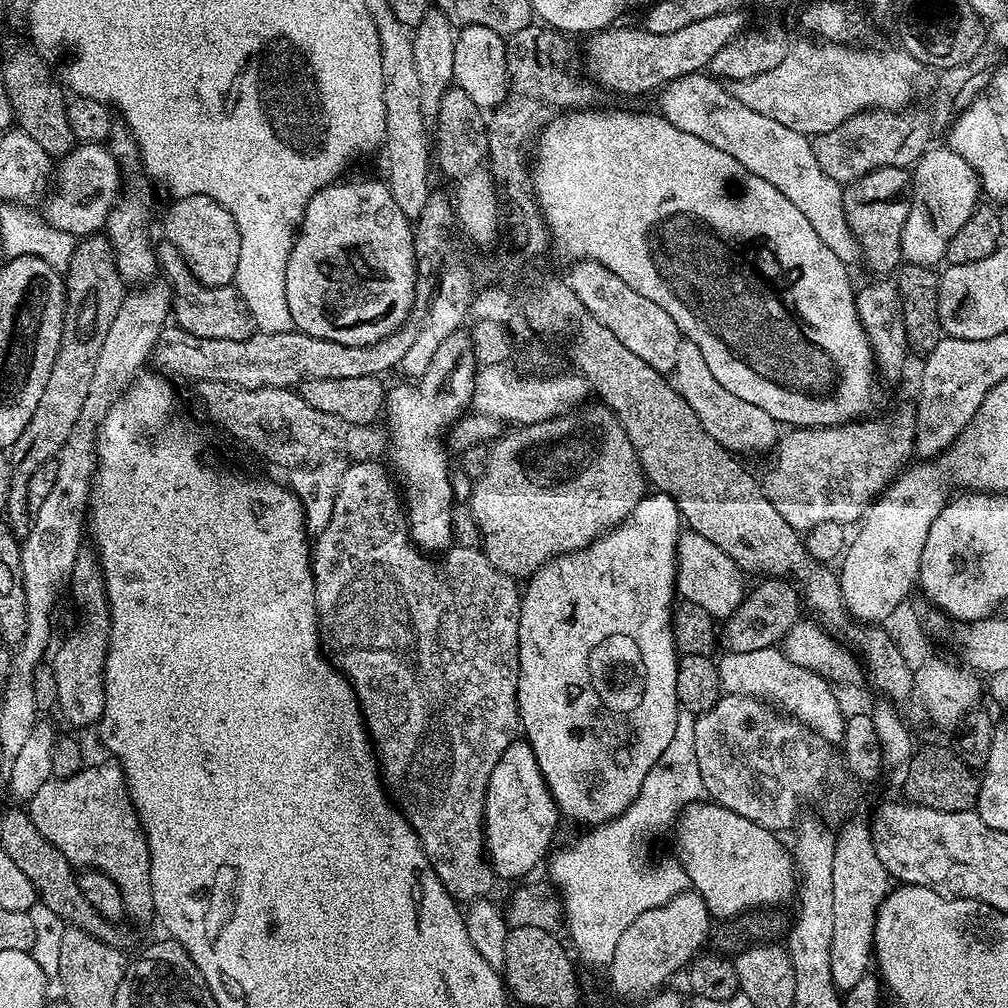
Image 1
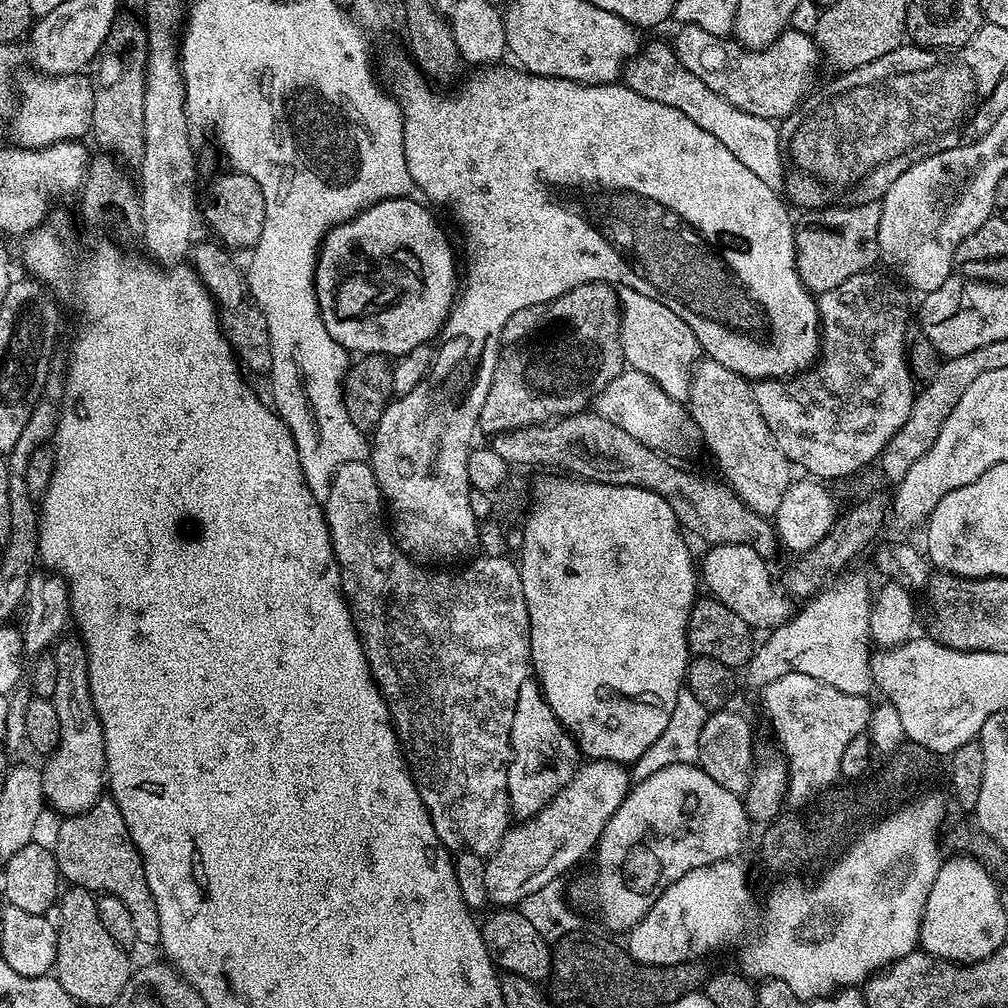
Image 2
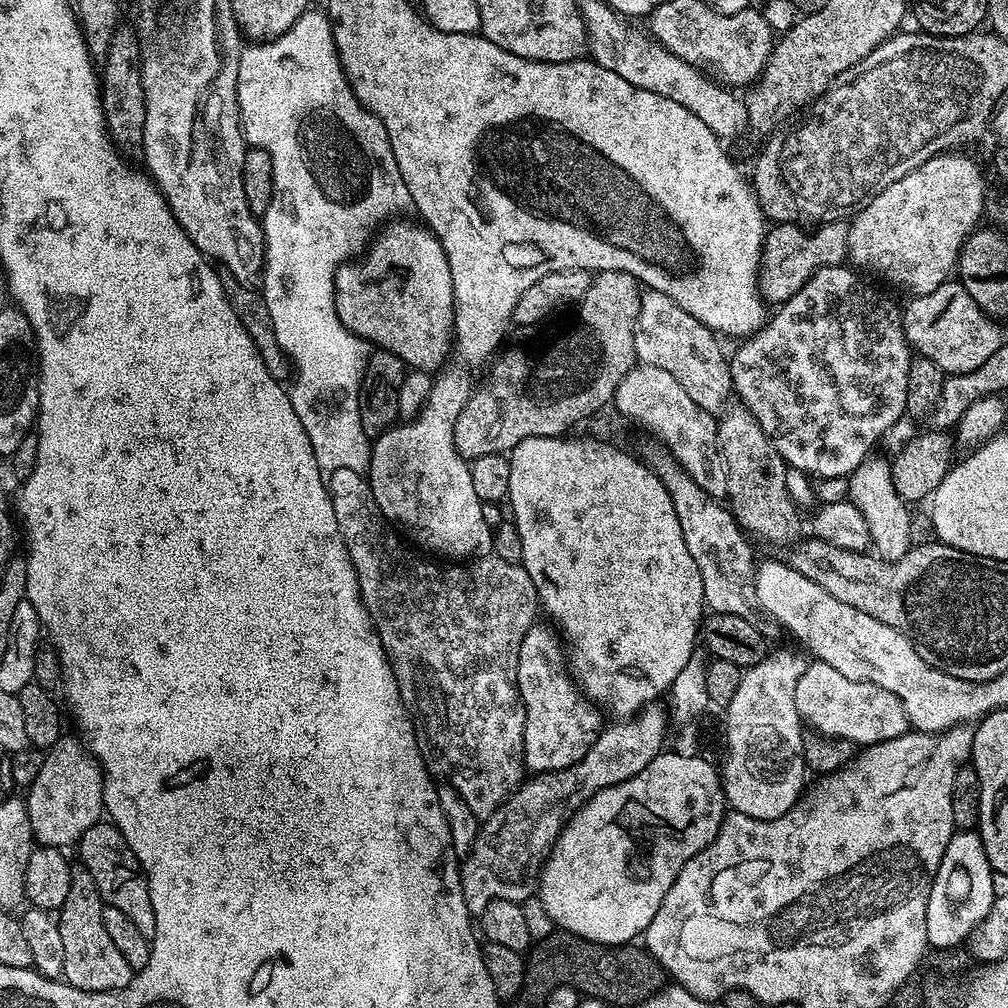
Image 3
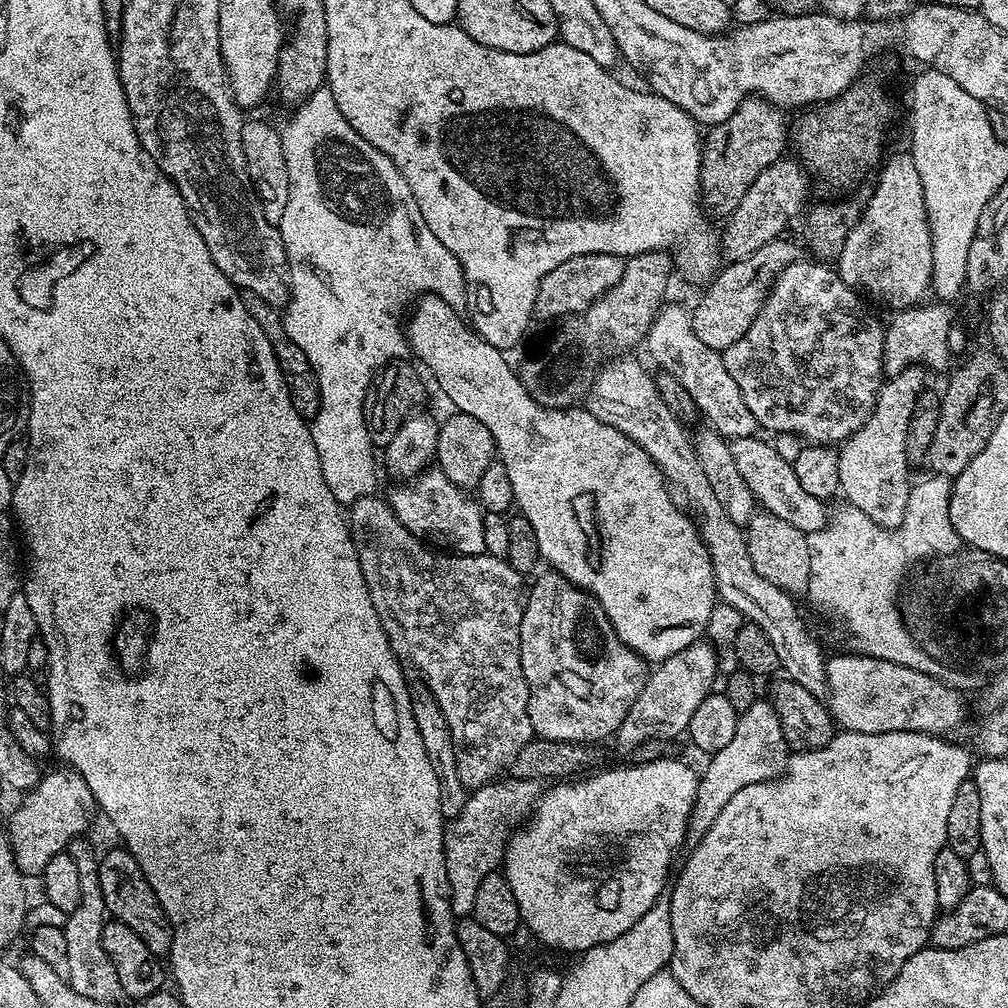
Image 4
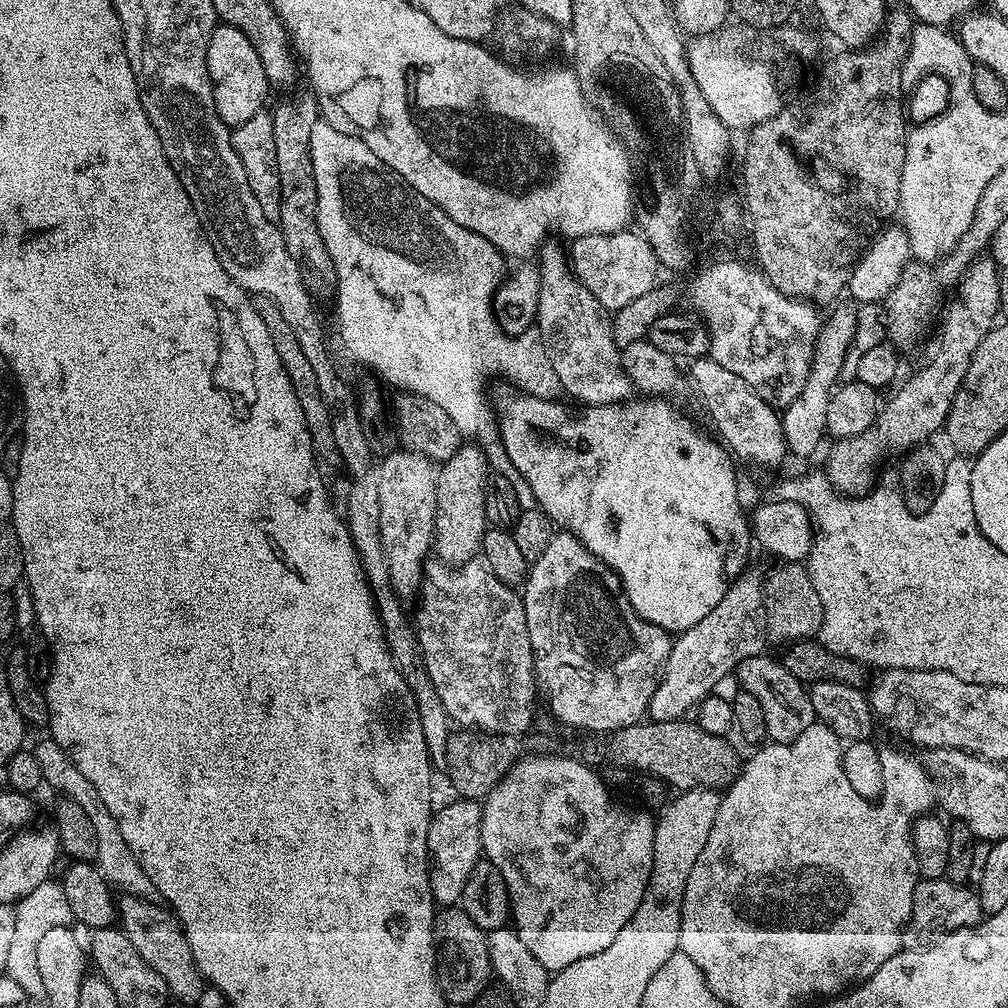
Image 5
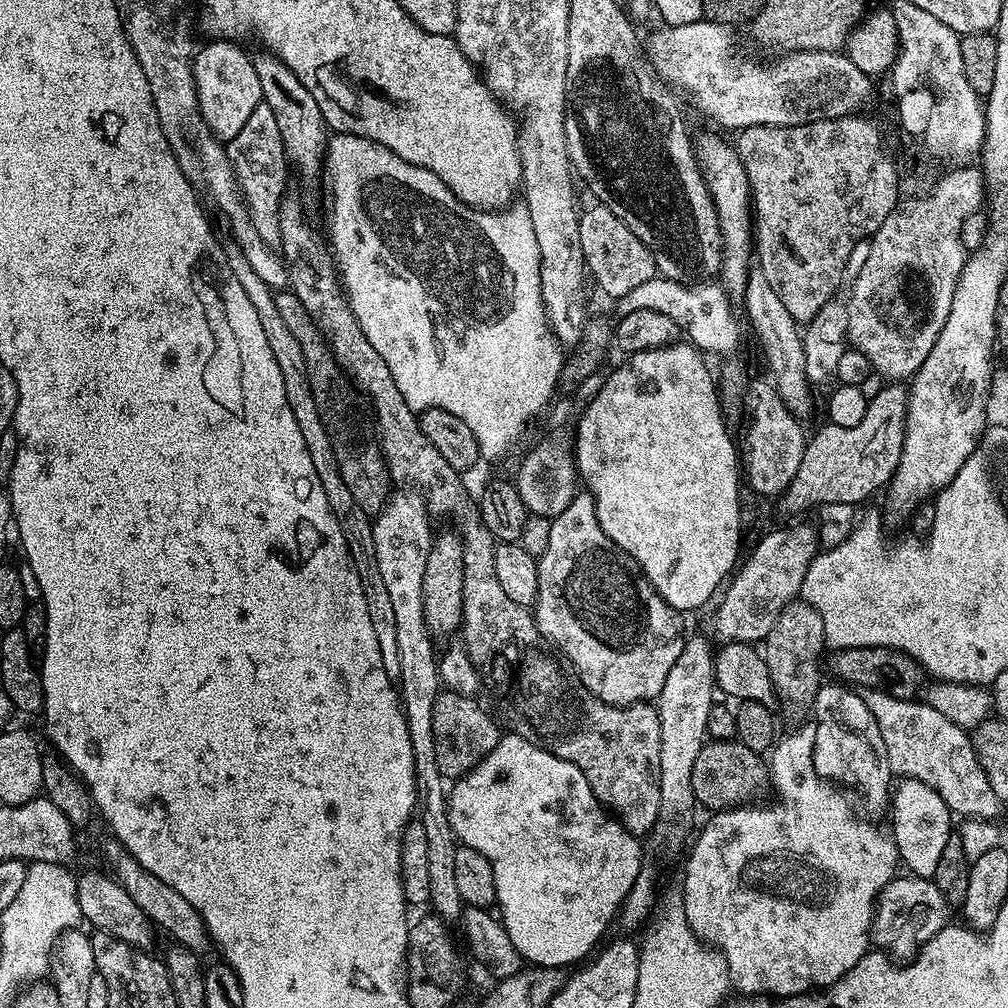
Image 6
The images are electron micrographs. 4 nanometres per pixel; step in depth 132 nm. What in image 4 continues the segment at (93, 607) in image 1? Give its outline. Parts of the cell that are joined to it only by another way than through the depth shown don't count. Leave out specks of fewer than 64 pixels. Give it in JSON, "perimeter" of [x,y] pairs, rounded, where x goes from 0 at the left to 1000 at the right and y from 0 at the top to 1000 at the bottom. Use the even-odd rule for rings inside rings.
{"perimeter":[[[70,764],[45,765],[40,777],[23,791],[24,794],[12,806],[6,828],[12,839],[14,855],[25,870],[39,870],[46,863],[46,855],[54,847],[64,844],[71,833],[80,832],[91,813],[95,793],[89,788],[89,780],[79,769]]]}

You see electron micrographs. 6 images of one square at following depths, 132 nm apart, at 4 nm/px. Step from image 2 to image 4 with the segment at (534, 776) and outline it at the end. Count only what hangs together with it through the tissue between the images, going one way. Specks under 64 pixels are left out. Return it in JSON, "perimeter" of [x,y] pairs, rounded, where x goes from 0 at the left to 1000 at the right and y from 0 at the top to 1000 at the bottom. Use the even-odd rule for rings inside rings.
{"perimeter":[[[538,567],[523,584],[516,626],[518,669],[524,682],[524,707],[529,727],[538,734],[570,738],[610,731],[613,720],[617,720],[617,712],[621,712],[625,700],[629,700],[633,688],[637,688],[637,681],[641,681],[644,656],[638,655],[613,633],[601,605],[597,605],[586,589],[572,583],[554,567]]]}

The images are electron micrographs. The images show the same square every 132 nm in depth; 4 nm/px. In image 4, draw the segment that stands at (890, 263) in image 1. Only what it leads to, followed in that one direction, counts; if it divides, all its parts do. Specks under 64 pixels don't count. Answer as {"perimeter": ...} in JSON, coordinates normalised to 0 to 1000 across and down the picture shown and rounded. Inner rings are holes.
{"perimeter":[[[775,236],[760,240],[760,244],[756,244],[756,248],[748,248],[744,256],[725,259],[718,264],[722,266],[715,265],[701,283],[703,286],[699,288],[694,303],[686,307],[687,322],[692,335],[696,335],[696,339],[700,339],[704,347],[715,351],[728,343],[728,339],[732,339],[732,335],[736,335],[736,331],[744,327],[748,315],[752,315],[771,275],[791,257],[789,244],[782,236]]]}

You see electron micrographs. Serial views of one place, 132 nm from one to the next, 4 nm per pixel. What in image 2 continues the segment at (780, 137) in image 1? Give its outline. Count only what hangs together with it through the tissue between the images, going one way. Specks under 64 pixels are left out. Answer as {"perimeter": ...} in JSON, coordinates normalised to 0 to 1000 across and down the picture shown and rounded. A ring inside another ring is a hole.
{"perimeter":[[[651,44],[648,48],[640,47],[635,55],[630,57],[620,66],[617,72],[618,82],[628,87],[637,97],[645,97],[645,101],[657,101],[657,105],[669,105],[669,109],[677,109],[685,121],[696,125],[700,133],[708,133],[740,169],[752,173],[760,185],[773,188],[780,179],[780,155],[776,150],[773,126],[760,117],[752,117],[748,113],[740,113],[732,109],[732,105],[724,105],[720,97],[708,93],[696,77],[685,73],[681,65],[677,65],[670,51],[659,44]]]}

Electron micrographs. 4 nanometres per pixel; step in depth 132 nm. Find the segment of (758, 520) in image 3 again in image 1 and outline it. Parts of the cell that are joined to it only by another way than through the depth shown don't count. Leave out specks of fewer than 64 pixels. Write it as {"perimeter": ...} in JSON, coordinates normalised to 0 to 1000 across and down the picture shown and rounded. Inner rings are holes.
{"perimeter":[[[676,336],[673,343],[673,355],[669,366],[669,384],[675,390],[677,396],[683,400],[685,407],[692,411],[692,419],[717,444],[727,450],[739,450],[738,448],[762,448],[769,445],[772,436],[772,422],[760,407],[747,403],[729,391],[724,391],[720,383],[708,375],[704,363],[700,363],[700,355],[696,355],[696,347],[688,343],[688,339]]]}

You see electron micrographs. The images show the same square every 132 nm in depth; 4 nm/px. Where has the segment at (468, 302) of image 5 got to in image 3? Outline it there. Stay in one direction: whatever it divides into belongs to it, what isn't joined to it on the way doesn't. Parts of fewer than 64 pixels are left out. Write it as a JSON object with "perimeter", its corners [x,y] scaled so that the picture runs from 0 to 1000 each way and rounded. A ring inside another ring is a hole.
{"perimeter":[[[307,10],[301,17],[288,26],[278,36],[261,42],[250,42],[238,49],[238,61],[236,71],[238,72],[238,124],[242,130],[242,141],[247,145],[259,147],[266,152],[270,162],[270,196],[268,204],[260,212],[260,225],[262,228],[262,268],[260,279],[260,293],[262,303],[268,312],[268,319],[272,323],[272,335],[276,335],[276,343],[282,348],[282,352],[292,362],[292,372],[289,374],[290,385],[285,386],[288,399],[292,403],[292,411],[296,411],[296,419],[304,427],[304,431],[310,439],[312,454],[315,458],[318,468],[327,470],[331,466],[351,466],[364,469],[365,459],[369,453],[369,440],[361,438],[357,427],[357,381],[361,378],[361,364],[365,361],[367,342],[364,337],[352,333],[342,325],[340,319],[333,311],[331,300],[331,288],[329,287],[329,275],[336,268],[337,263],[344,262],[346,258],[358,253],[367,241],[370,233],[369,226],[376,227],[382,220],[388,219],[392,210],[406,209],[409,206],[407,188],[403,188],[403,181],[395,169],[395,161],[389,155],[389,146],[381,133],[379,121],[369,111],[364,111],[357,104],[357,98],[351,93],[351,89],[341,78],[341,67],[336,63],[337,56],[333,53],[333,43],[328,36],[329,21],[320,11]]]}

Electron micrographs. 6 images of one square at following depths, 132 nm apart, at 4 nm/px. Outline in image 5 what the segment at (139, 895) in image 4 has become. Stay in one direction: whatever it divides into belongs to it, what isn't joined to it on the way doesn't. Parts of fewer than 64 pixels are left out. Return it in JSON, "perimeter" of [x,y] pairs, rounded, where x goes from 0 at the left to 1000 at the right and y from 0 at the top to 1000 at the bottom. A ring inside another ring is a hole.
{"perimeter":[[[123,887],[117,893],[117,917],[123,922],[125,931],[133,935],[137,946],[141,946],[141,950],[145,950],[145,954],[149,954],[149,958],[157,962],[161,974],[165,974],[168,989],[172,993],[180,992],[187,998],[193,997],[194,992],[202,985],[204,973],[192,954],[188,935],[175,906],[158,896]]]}

